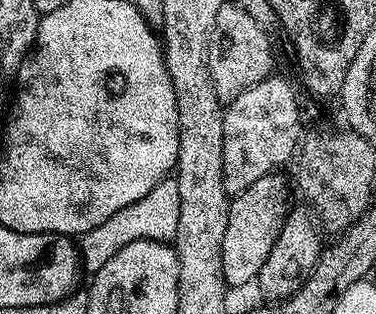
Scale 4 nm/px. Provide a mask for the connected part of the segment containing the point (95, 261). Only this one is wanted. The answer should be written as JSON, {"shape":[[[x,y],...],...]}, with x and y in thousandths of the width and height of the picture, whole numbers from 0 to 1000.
{"shape":[[[444,557],[383,634],[309,672],[266,723],[255,723],[234,745],[237,764],[250,764],[250,806],[221,803],[213,818],[215,841],[231,873],[250,873],[319,799],[319,787],[340,787],[340,774],[364,768],[428,768],[434,774],[460,771],[468,748],[468,720],[479,710],[479,596],[460,561]]]}

